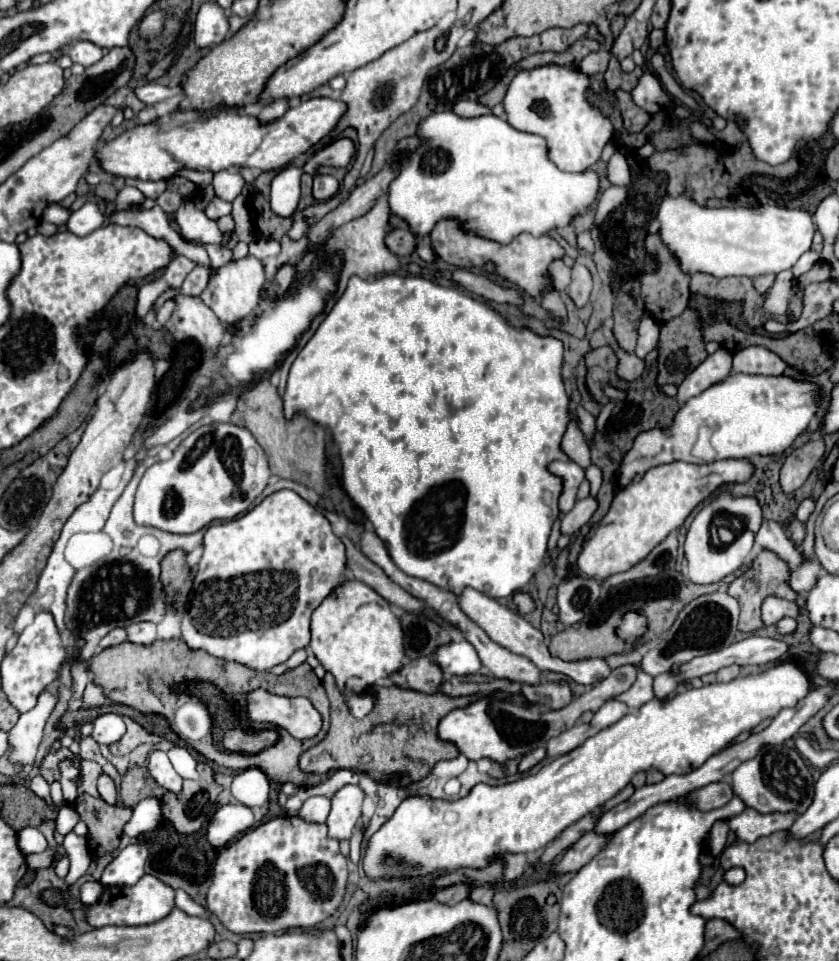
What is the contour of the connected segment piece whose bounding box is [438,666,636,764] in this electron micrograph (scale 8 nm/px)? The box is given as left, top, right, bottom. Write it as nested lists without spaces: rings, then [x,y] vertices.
[[[620,666],[620,668],[612,670],[612,674],[606,680],[596,684],[592,690],[588,690],[580,698],[574,698],[562,710],[528,708],[522,702],[486,696],[486,698],[470,702],[464,708],[456,708],[450,714],[446,714],[438,724],[438,738],[452,742],[468,760],[490,758],[490,760],[502,764],[510,758],[524,756],[524,754],[540,748],[550,738],[572,728],[578,722],[578,718],[582,716],[582,712],[586,712],[586,710],[596,712],[606,700],[626,692],[634,684],[634,680],[636,680],[636,668],[634,666]]]

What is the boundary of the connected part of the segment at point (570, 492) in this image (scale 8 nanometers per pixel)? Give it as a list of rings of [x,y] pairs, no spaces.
[[[554,460],[552,464],[548,464],[548,470],[554,476],[560,476],[562,480],[562,494],[560,494],[560,510],[566,514],[572,510],[572,506],[576,504],[576,492],[580,482],[584,480],[584,468],[578,466],[572,460]]]

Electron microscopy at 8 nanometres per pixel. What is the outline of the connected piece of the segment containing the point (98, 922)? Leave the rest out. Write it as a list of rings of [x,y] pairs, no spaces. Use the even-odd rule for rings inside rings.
[[[142,876],[138,884],[130,888],[108,888],[104,890],[100,902],[94,906],[88,906],[88,924],[94,928],[100,926],[142,926],[142,924],[154,924],[168,916],[174,910],[174,890],[166,886],[156,876]]]

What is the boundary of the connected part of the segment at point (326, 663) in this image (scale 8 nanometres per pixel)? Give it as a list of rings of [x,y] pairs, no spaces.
[[[348,578],[312,612],[308,648],[314,652],[324,670],[336,678],[338,688],[346,694],[352,716],[360,720],[374,706],[374,696],[368,692],[368,686],[402,668],[404,634],[390,604],[364,582]]]

